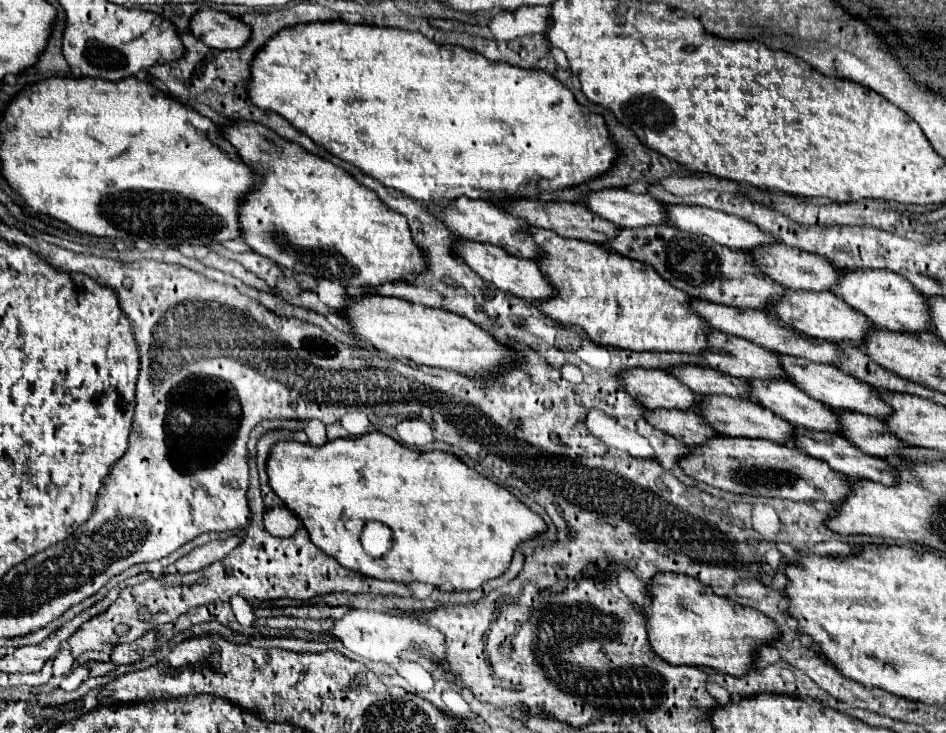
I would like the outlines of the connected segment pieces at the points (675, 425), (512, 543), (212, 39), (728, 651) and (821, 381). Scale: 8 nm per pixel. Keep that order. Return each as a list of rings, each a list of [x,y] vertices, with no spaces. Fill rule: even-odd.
[[[646,409],[644,419],[658,427],[660,431],[666,431],[676,441],[694,447],[706,441],[706,437],[718,435],[704,419],[700,419],[698,413],[692,411],[680,411],[680,409]]]
[[[378,431],[354,439],[334,439],[322,447],[298,441],[278,441],[270,451],[266,473],[270,489],[296,517],[300,517],[318,549],[334,557],[342,567],[374,579],[398,583],[420,581],[440,589],[448,587],[450,591],[474,591],[508,569],[512,551],[520,541],[546,531],[544,521],[536,513],[504,487],[466,467],[456,455],[442,451],[418,453]],[[366,521],[380,521],[392,529],[392,549],[380,559],[370,557],[362,549],[360,533]]]
[[[210,5],[200,7],[192,15],[190,33],[212,49],[238,49],[250,37],[250,29],[240,19]]]
[[[658,573],[652,577],[650,587],[650,603],[642,607],[642,615],[646,619],[646,631],[652,651],[670,665],[696,665],[696,667],[710,667],[718,673],[728,675],[746,675],[752,667],[752,653],[758,645],[768,645],[772,639],[778,637],[778,627],[772,619],[754,611],[750,607],[736,605],[724,597],[718,597],[700,581],[680,575],[680,573]]]
[[[778,355],[778,359],[780,359],[780,367],[786,375],[786,381],[794,383],[806,395],[810,395],[812,399],[818,399],[820,403],[824,403],[832,409],[852,409],[852,411],[860,411],[860,413],[872,415],[872,417],[886,417],[890,413],[888,405],[880,401],[880,395],[874,387],[860,383],[852,375],[842,373],[832,363],[812,363],[808,359],[800,359],[800,357],[792,357],[792,355]]]

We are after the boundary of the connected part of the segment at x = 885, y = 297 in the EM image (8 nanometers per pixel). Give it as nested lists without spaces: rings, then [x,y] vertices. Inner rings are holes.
[[[842,269],[834,287],[830,289],[838,299],[864,315],[870,323],[890,331],[926,331],[928,315],[924,295],[916,291],[906,279],[886,269]]]

